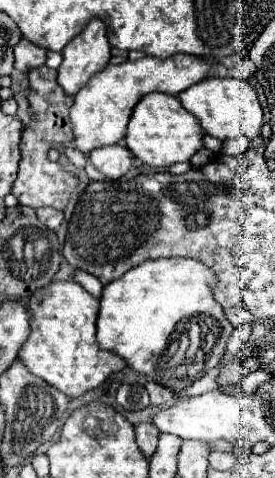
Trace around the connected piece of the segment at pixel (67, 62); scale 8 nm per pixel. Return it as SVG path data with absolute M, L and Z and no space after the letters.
M93 19L65 49L59 71L59 85L65 93L75 95L93 73L105 69L111 59L111 45L107 41L107 27Z

